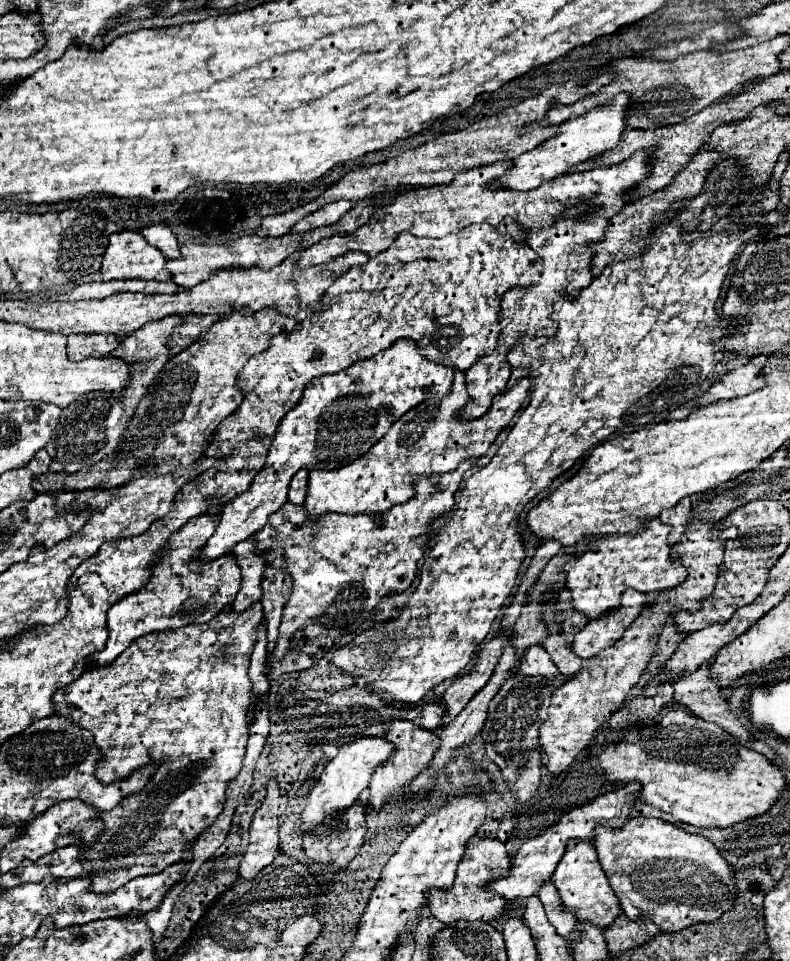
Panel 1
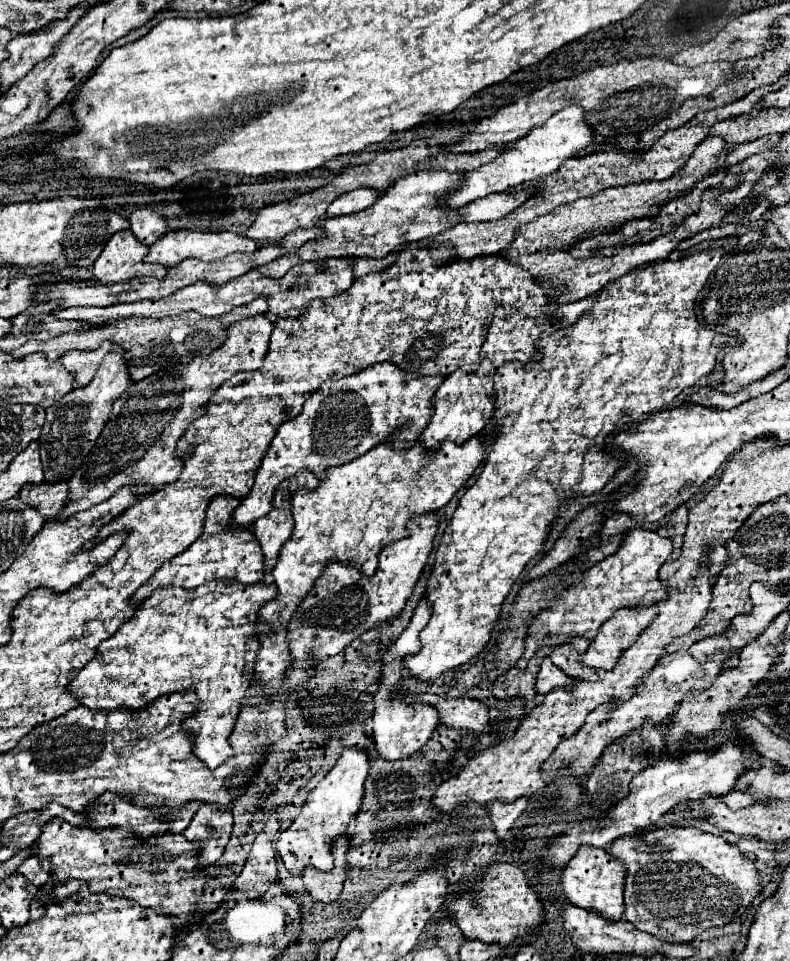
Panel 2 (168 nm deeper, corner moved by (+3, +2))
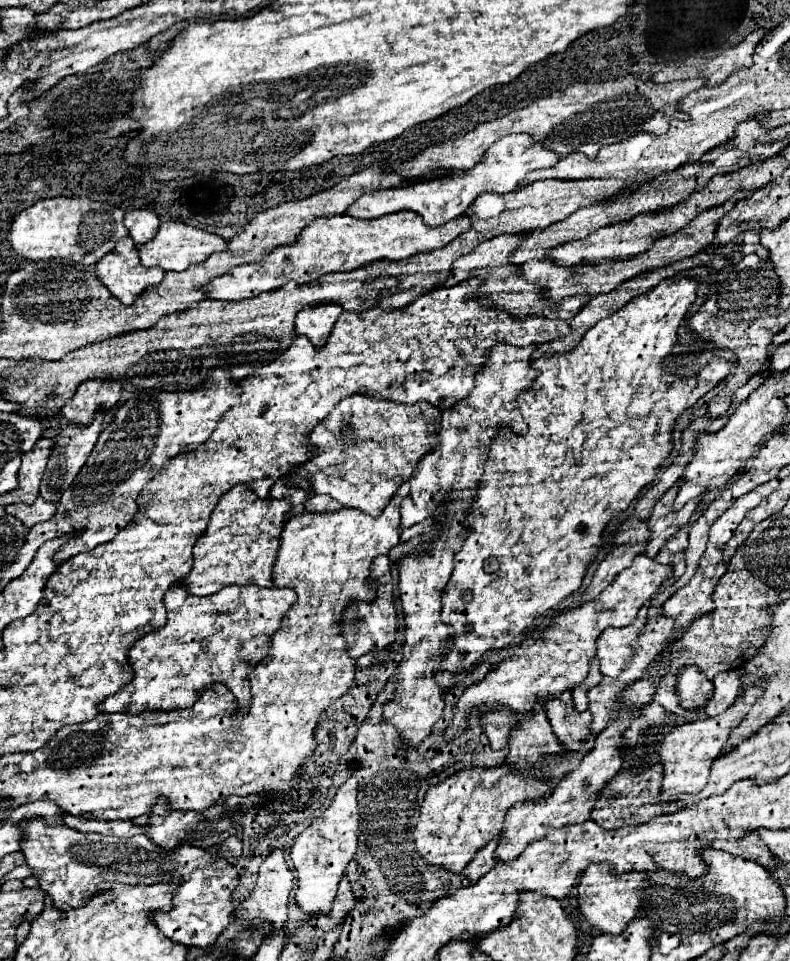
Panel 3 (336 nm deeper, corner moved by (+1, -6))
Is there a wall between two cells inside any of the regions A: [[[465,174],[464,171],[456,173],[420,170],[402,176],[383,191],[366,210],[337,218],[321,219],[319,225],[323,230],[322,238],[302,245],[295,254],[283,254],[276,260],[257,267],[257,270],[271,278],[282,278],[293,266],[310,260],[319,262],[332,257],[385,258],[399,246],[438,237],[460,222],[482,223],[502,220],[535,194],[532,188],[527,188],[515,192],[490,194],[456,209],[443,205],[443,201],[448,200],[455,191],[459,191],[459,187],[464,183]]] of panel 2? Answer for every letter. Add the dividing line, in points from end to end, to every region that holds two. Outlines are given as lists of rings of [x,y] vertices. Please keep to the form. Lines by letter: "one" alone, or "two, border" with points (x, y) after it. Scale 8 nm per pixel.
A: one

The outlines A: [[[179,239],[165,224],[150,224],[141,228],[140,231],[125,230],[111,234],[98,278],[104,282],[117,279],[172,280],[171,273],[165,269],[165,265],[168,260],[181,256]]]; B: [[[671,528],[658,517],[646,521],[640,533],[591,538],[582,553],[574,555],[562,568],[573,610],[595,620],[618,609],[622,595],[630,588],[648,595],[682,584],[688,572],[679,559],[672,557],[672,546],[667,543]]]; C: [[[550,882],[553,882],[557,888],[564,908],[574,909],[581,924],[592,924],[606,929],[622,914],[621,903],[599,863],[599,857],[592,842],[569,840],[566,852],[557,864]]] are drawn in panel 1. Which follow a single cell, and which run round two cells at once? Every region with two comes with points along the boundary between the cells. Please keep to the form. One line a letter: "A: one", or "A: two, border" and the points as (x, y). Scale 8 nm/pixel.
A: two, border (140, 231), (139, 233), (142, 237), (168, 259)
B: one
C: one

